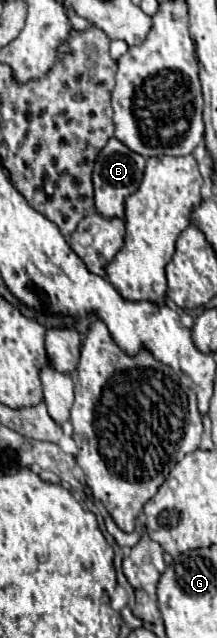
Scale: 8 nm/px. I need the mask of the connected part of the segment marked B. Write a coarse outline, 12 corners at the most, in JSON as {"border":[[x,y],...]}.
{"border":[[118,139],[92,173],[98,215],[124,219],[124,201],[142,183],[146,159]]}

